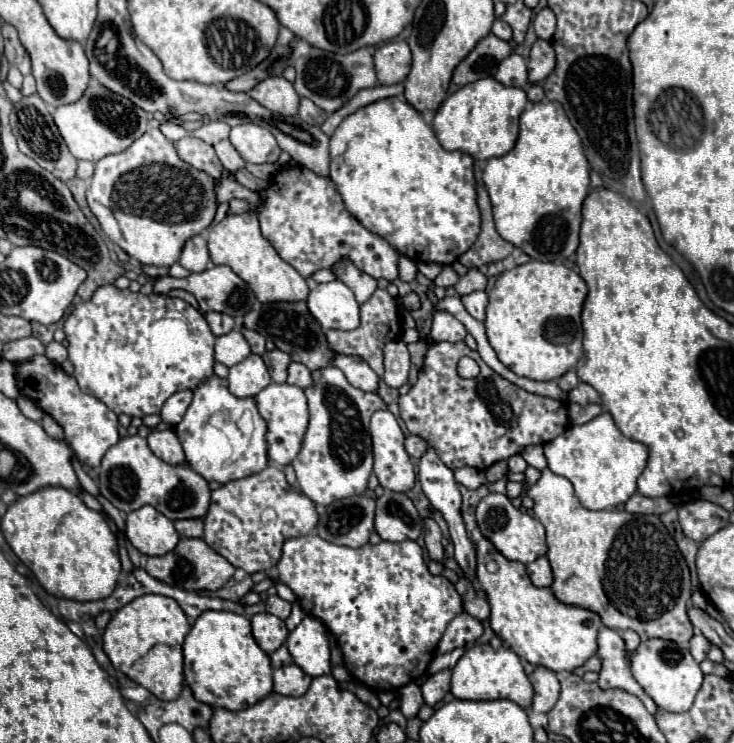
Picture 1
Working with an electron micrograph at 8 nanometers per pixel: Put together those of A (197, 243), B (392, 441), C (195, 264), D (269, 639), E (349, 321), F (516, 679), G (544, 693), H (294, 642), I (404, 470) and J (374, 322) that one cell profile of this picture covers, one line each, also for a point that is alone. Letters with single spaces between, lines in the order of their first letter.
A C
B I
D
E
F
G
H
J

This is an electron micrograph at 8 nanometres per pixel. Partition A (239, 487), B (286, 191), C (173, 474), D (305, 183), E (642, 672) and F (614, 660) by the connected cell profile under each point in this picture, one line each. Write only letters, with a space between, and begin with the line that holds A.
A
B D
C
E
F

